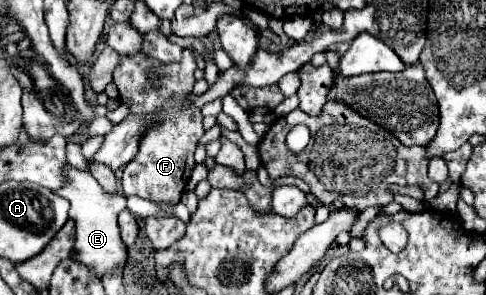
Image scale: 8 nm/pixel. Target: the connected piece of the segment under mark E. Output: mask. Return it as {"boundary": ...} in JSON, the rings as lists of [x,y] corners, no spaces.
{"boundary":[[[70,165],[64,169],[68,177],[68,185],[58,189],[56,195],[70,201],[70,219],[76,221],[76,243],[74,249],[78,251],[76,261],[88,265],[94,275],[102,277],[106,271],[124,265],[128,251],[126,245],[120,239],[118,229],[118,213],[126,209],[126,197],[124,195],[108,195],[98,181],[90,175],[90,171],[78,171]]]}

